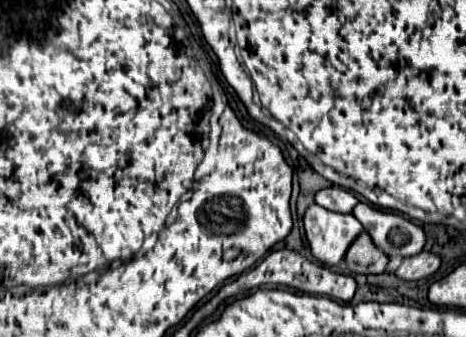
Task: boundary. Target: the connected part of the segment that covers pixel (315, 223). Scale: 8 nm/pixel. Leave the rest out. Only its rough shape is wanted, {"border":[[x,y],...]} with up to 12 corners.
{"border":[[317,204],[303,226],[313,256],[325,266],[345,258],[363,232],[353,214]]}

